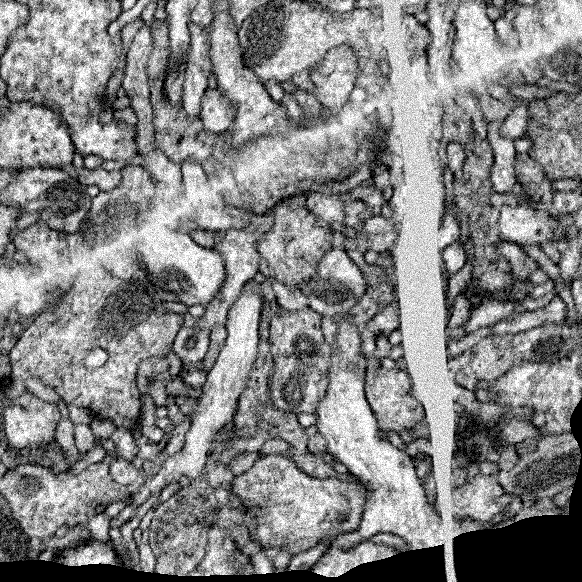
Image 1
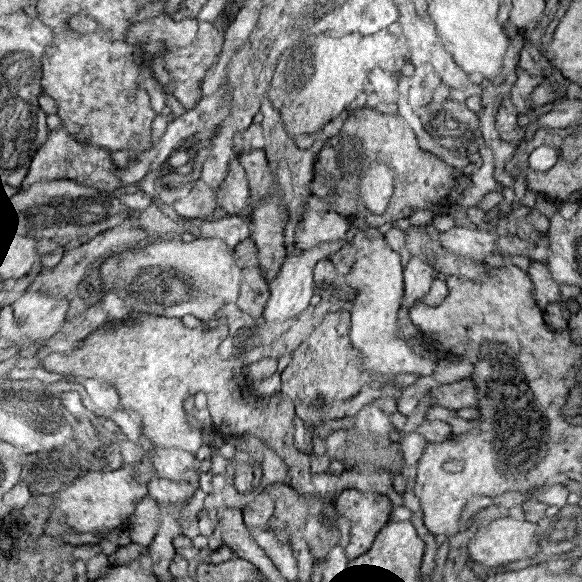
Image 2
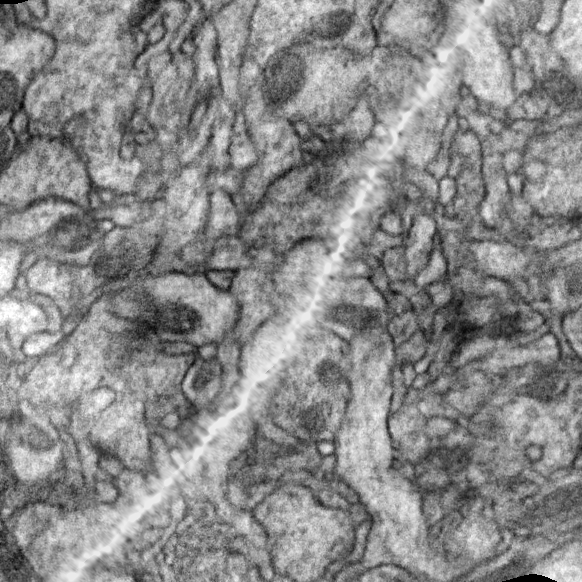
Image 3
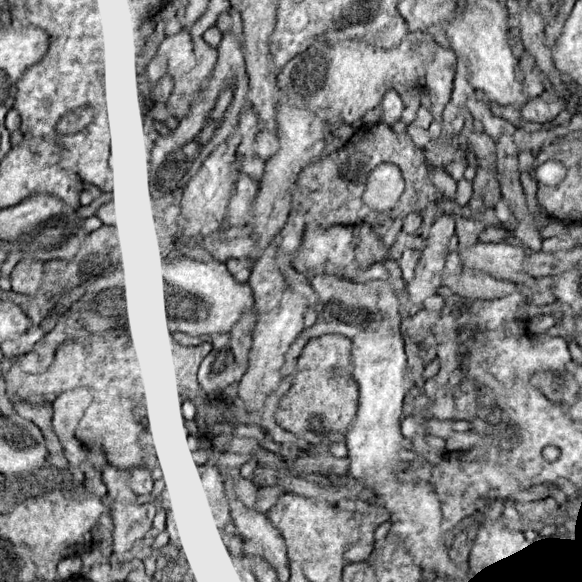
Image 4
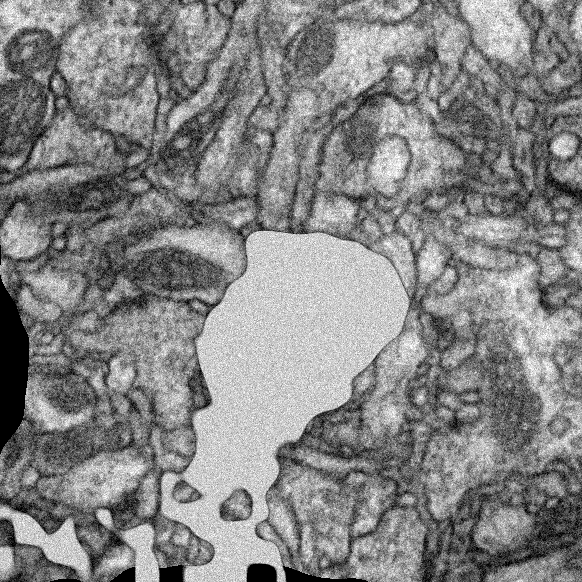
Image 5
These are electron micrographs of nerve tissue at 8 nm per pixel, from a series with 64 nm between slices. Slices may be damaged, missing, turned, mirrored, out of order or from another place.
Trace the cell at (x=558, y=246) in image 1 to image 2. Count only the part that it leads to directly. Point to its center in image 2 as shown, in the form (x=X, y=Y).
(x=544, y=286)

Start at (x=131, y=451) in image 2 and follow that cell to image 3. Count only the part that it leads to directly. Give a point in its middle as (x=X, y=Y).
(x=105, y=492)

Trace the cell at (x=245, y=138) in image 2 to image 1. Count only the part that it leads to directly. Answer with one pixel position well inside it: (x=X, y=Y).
(x=216, y=114)

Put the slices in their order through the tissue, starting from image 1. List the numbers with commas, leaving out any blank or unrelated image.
1, 3, 4, 5, 2

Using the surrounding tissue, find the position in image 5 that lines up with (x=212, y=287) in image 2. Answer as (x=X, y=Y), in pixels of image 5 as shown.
(x=216, y=272)

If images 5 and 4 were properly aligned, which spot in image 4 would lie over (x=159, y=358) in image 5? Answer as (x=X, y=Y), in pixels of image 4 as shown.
(x=107, y=398)

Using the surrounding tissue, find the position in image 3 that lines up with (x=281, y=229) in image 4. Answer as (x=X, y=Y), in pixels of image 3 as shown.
(x=254, y=241)

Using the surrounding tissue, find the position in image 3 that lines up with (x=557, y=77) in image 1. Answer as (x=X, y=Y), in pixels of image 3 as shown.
(x=559, y=112)

